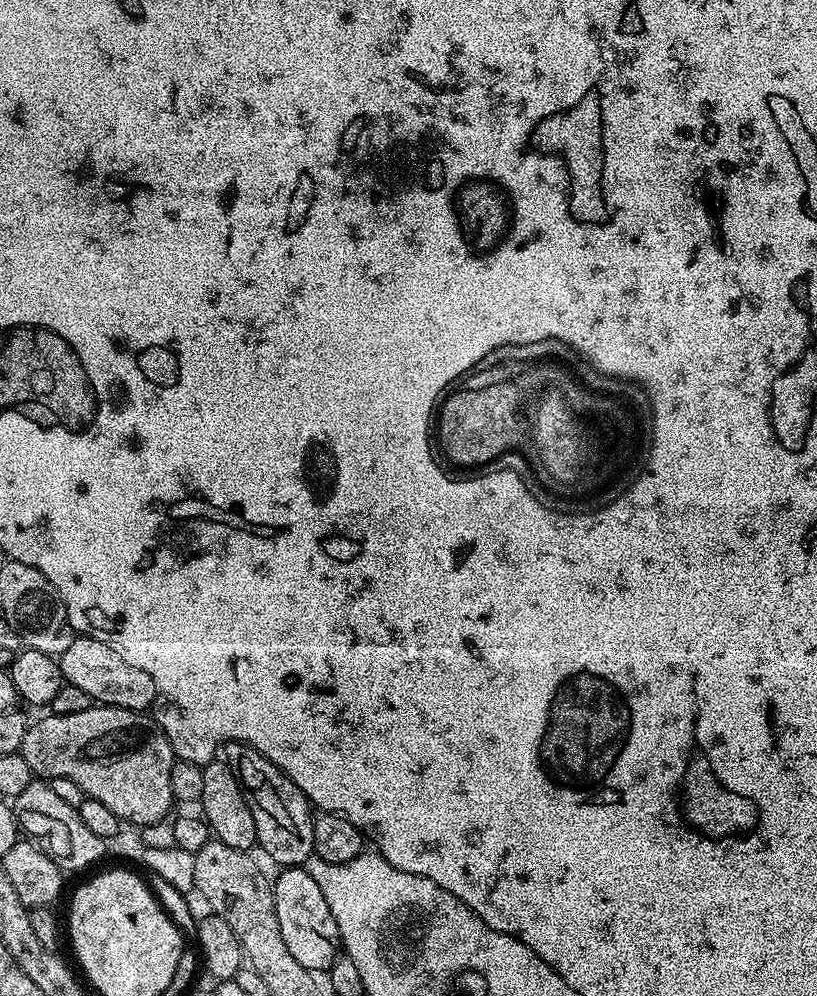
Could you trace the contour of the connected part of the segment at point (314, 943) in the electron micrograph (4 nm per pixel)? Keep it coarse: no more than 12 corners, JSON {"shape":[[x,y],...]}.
{"shape":[[307,867],[272,884],[278,930],[297,962],[327,973],[338,922]]}

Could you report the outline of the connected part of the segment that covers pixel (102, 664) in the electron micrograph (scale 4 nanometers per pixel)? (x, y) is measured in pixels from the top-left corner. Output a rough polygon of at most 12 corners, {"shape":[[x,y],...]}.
{"shape":[[77,635],[58,657],[97,705],[144,712],[154,678],[106,642]]}

